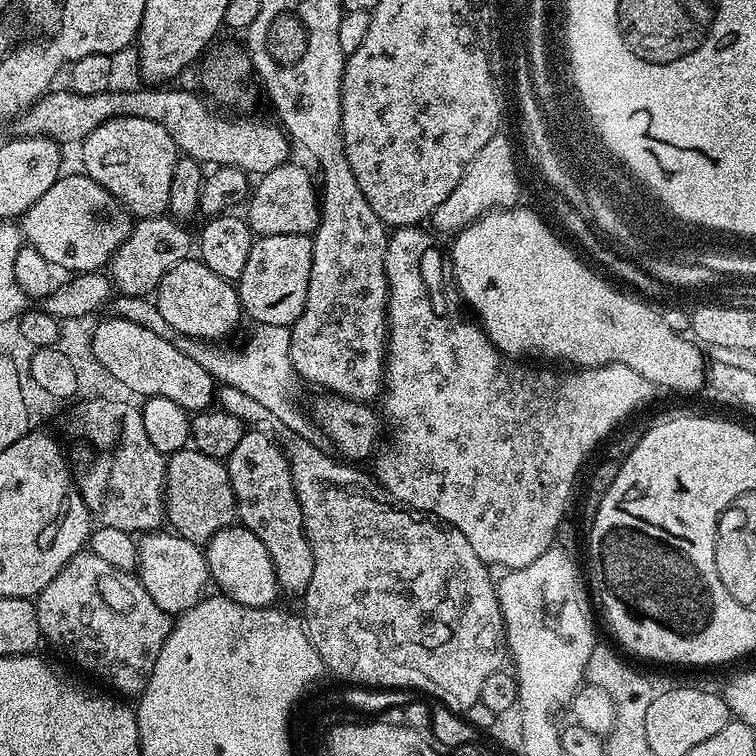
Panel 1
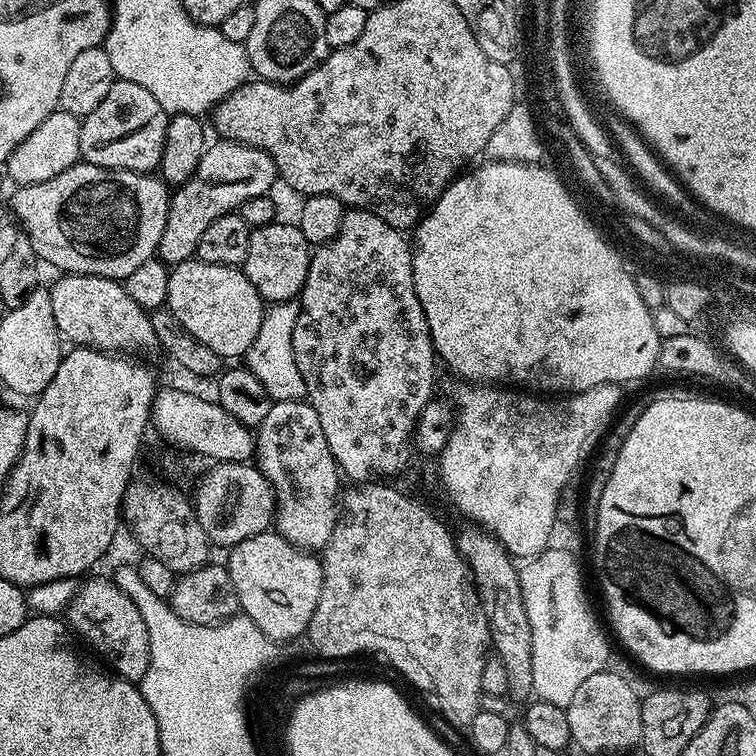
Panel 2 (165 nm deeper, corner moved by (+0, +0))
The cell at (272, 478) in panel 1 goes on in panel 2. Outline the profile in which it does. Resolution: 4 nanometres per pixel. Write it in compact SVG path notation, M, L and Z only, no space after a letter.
M307 399L277 400L254 435L254 456L260 473L276 491L275 531L295 548L322 550L334 534L338 505L342 500L342 473L334 454L330 454L330 446L326 446L318 410L314 410Z

